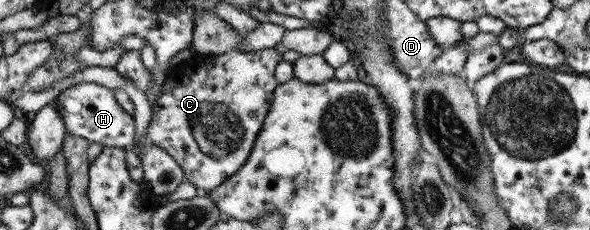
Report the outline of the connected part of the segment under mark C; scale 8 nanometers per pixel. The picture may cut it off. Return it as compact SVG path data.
M253 48L250 52L234 50L216 57L195 57L182 75L168 74L158 101L151 107L146 138L164 148L176 160L184 170L185 180L193 183L198 191L214 191L243 169L266 119L266 111L271 107L276 89L276 61L282 61L276 48Z

